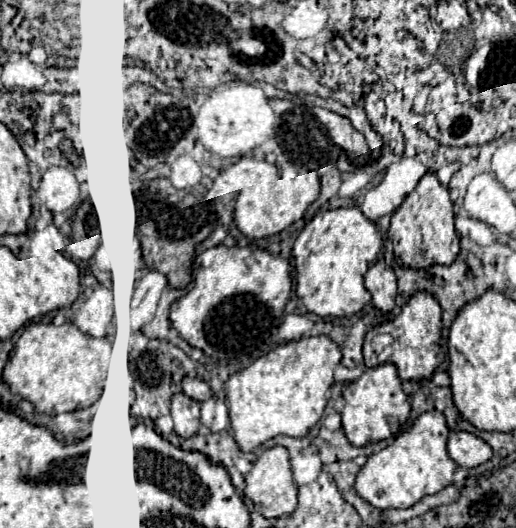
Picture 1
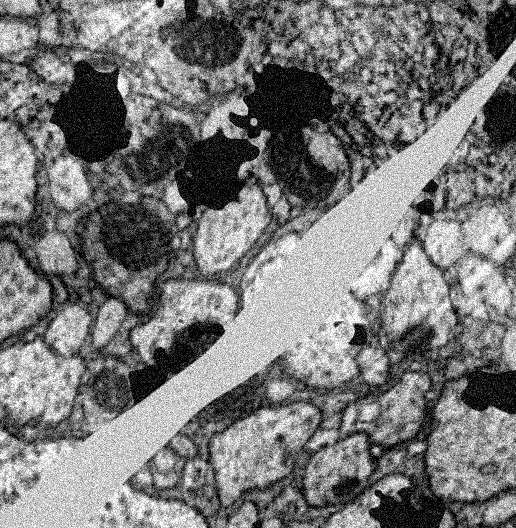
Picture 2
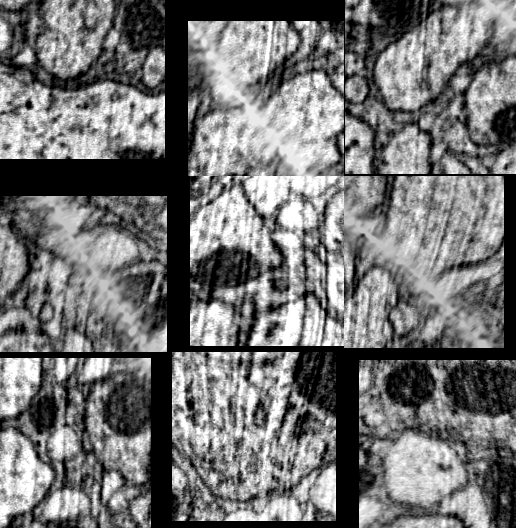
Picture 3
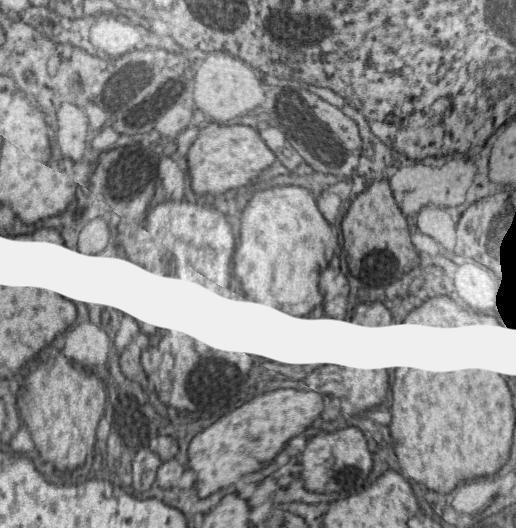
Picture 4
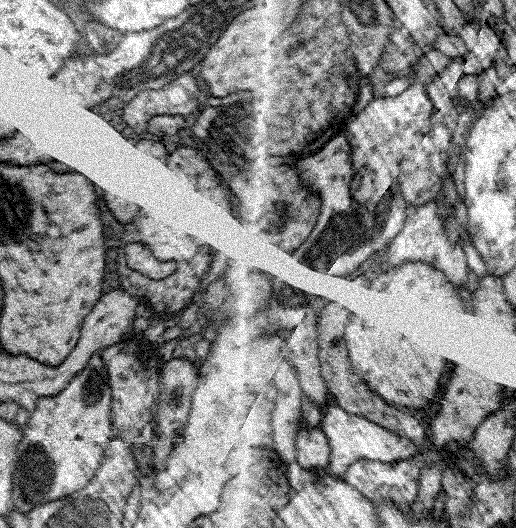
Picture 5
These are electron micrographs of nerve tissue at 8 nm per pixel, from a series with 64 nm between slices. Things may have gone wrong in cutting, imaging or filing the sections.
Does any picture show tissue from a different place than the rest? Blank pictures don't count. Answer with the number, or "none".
5

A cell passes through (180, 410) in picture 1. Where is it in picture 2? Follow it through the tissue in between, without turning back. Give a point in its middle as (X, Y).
(162, 481)

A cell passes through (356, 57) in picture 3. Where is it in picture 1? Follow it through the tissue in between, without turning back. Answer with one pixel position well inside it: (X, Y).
(197, 389)

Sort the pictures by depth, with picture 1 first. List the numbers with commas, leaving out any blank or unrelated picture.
1, 2, 4, 3

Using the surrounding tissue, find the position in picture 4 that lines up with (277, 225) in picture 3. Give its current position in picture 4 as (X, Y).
(418, 226)

